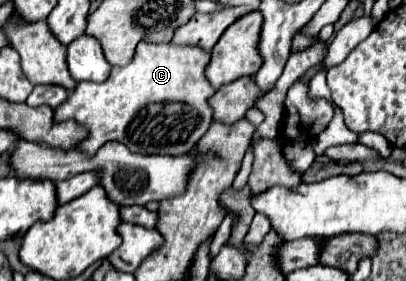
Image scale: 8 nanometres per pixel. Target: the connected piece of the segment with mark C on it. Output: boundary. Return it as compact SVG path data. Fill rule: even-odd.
M140 42L136 46L134 58L126 66L112 66L106 82L80 82L72 90L70 98L54 110L54 122L74 120L84 126L88 130L88 136L78 142L78 148L86 154L94 154L108 140L122 142L124 146L128 146L128 150L138 154L184 154L206 134L212 120L208 98L214 94L214 88L204 76L208 60L210 54L198 46Z

